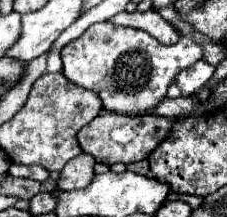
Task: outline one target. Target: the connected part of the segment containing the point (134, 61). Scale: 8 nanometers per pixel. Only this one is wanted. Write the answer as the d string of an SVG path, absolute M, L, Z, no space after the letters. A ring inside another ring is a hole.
M111 22L89 26L83 36L61 50L65 78L93 90L101 98L105 110L127 116L139 116L153 110L165 100L167 88L175 82L175 76L201 58L201 46L189 36L181 36L177 44L163 46L143 30L121 28Z

